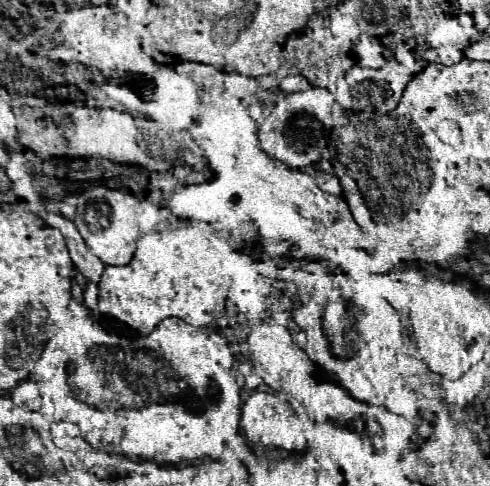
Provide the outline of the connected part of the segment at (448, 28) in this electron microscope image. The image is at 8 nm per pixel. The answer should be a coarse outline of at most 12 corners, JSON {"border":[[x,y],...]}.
{"border":[[458,13],[426,37],[436,47],[450,43],[464,49],[474,37],[474,19]]}

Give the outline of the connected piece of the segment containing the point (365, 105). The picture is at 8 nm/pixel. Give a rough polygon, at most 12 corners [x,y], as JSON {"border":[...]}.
{"border":[[396,59],[352,65],[336,81],[342,111],[398,105],[412,73]]}

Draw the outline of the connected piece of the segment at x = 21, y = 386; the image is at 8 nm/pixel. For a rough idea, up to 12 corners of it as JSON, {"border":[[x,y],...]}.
{"border":[[34,379],[12,389],[18,407],[40,411],[40,393]]}

